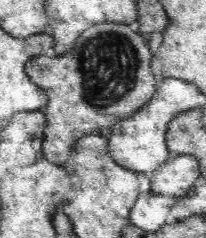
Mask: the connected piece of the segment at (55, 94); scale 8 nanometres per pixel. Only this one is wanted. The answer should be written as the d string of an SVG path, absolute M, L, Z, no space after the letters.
M99 23L90 26L79 36L74 47L61 56L39 55L28 60L25 72L48 96L48 103L44 108L47 121L42 142L44 157L53 164L63 166L63 160L69 158L73 146L80 138L93 133L106 133L114 124L144 107L157 90L151 58L153 54L149 43L141 33L135 32L126 24Z

